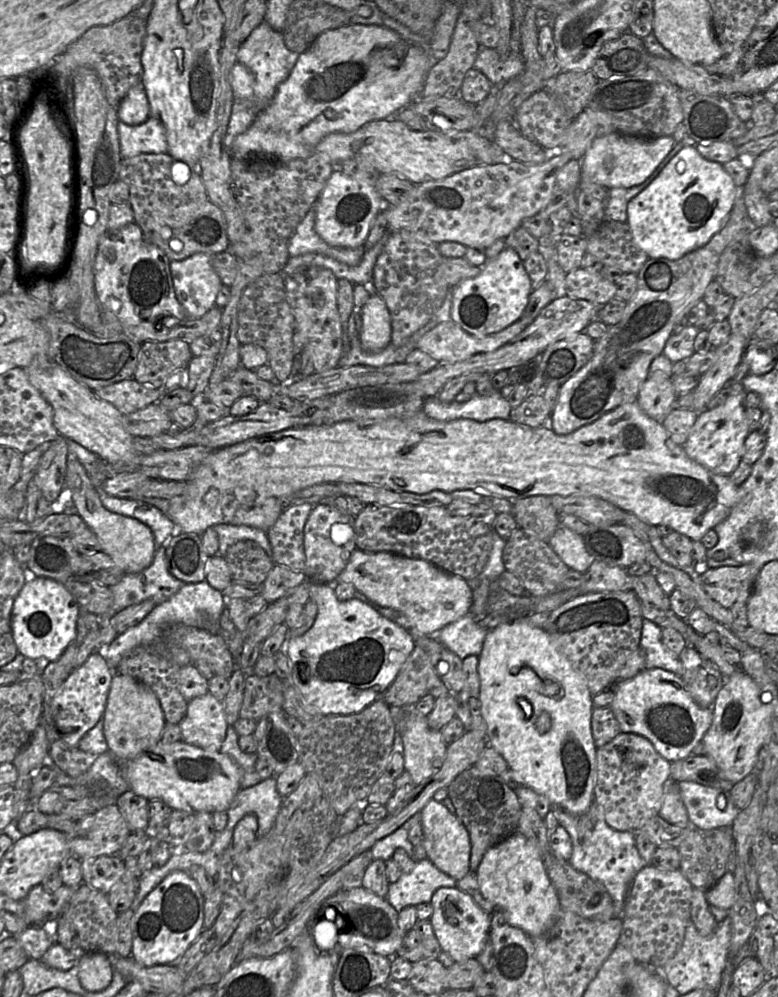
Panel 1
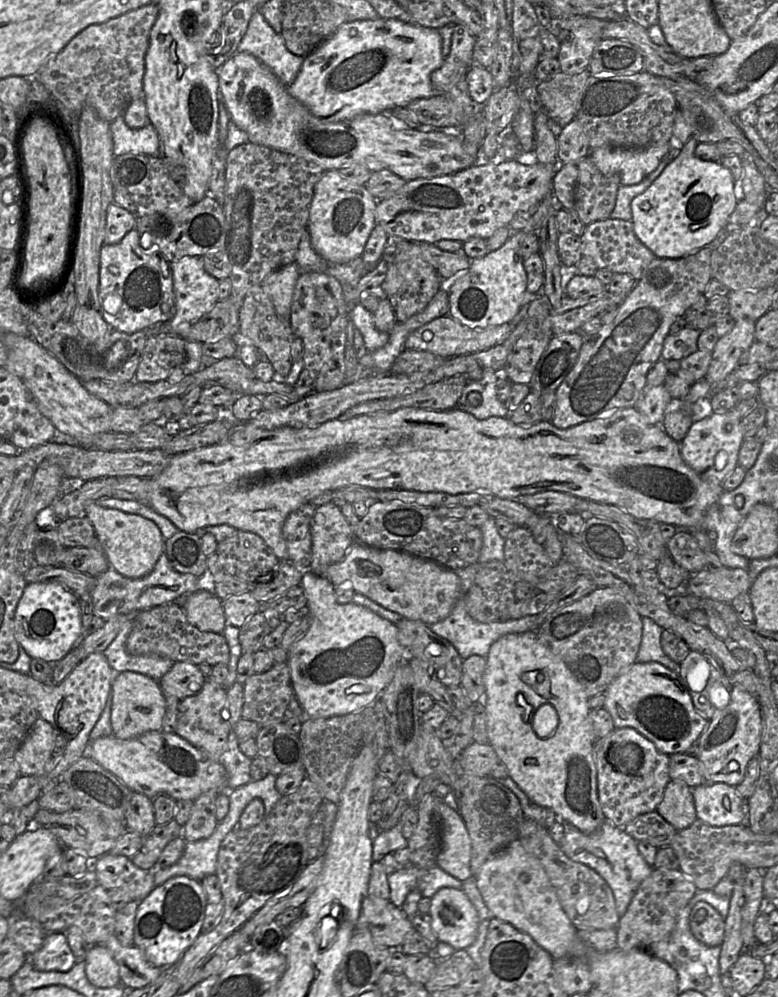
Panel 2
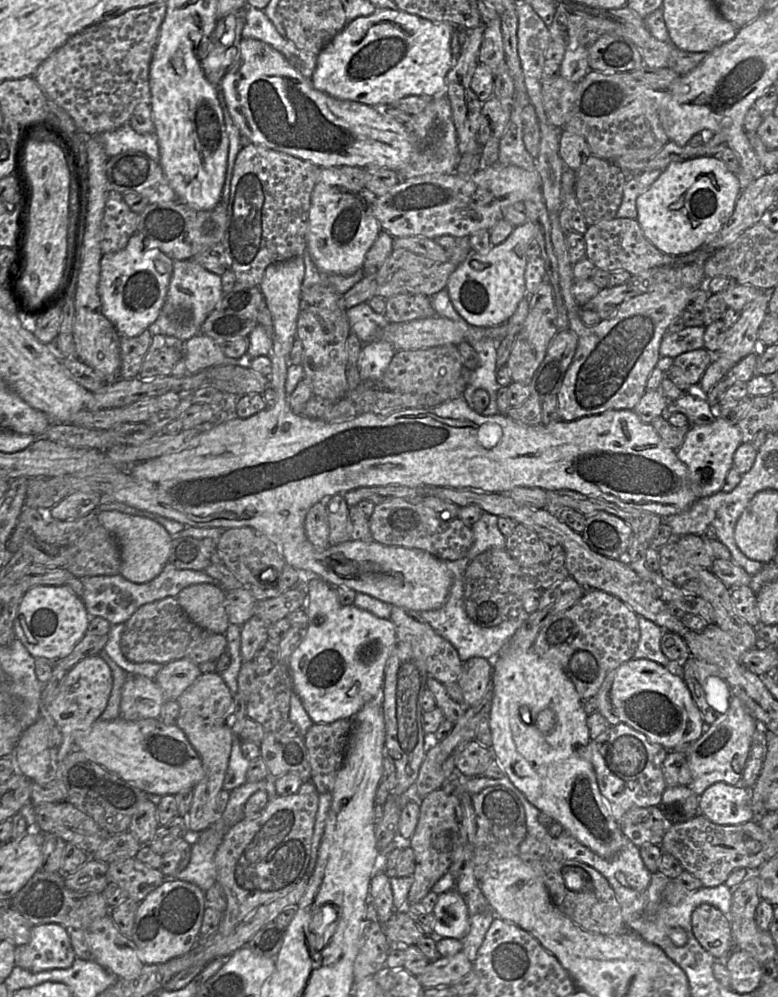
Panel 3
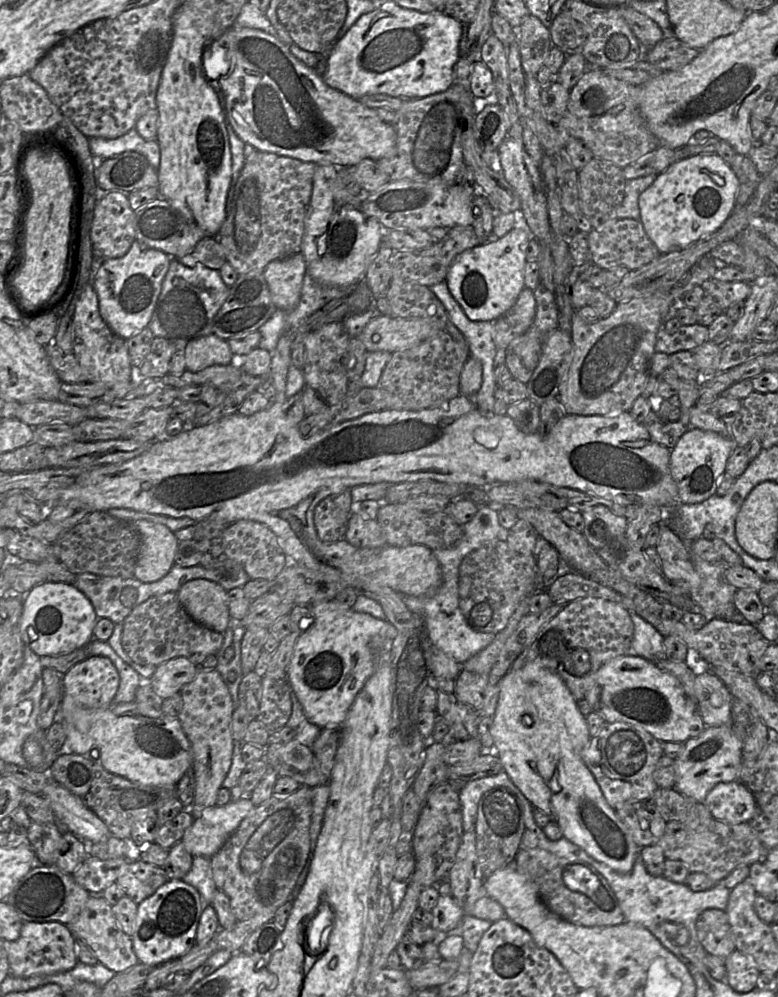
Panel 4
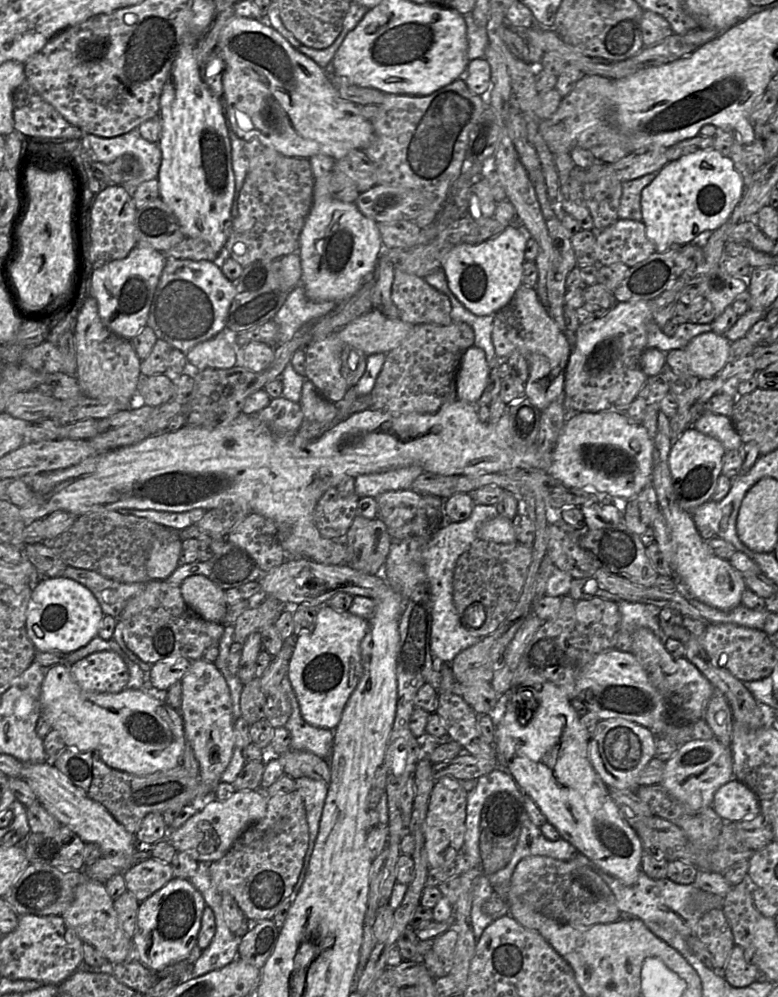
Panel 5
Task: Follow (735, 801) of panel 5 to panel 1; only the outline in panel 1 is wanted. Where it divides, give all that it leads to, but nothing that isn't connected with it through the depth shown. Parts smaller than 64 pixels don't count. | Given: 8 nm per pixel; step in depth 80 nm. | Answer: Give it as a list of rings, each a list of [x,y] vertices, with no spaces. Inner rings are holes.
[[[690,781],[677,782],[677,785],[688,812],[689,826],[703,830],[732,827],[741,810],[733,804],[730,792]],[[720,794],[726,795],[727,805],[723,810],[717,807]]]

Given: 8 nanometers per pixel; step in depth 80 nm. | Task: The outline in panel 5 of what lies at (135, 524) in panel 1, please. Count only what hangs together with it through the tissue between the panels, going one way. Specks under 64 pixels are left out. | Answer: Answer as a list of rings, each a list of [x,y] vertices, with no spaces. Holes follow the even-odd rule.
[[[162,529],[154,535],[147,559],[149,580],[166,580],[179,566],[182,541],[173,529]]]

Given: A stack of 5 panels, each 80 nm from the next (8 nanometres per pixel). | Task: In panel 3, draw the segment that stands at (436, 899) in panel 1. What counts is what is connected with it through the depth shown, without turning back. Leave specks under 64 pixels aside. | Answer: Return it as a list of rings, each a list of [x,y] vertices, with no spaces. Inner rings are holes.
[[[456,890],[438,895],[433,909],[434,935],[462,940],[469,932],[469,913],[464,897]]]

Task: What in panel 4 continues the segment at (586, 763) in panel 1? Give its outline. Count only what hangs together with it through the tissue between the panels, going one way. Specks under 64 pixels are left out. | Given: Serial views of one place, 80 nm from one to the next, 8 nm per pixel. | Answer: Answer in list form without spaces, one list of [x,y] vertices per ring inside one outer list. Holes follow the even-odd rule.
[[[526,662],[521,668],[511,670],[500,682],[500,693],[496,710],[492,716],[491,735],[493,737],[493,751],[501,761],[503,770],[508,774],[514,785],[523,793],[534,808],[538,808],[550,817],[560,828],[563,836],[572,843],[585,850],[592,858],[607,865],[620,873],[628,873],[632,870],[635,860],[639,854],[639,847],[633,841],[628,829],[618,817],[616,810],[606,801],[600,786],[598,785],[592,772],[583,760],[583,751],[590,741],[590,735],[586,722],[586,717],[580,712],[577,701],[562,678],[554,671],[539,664]]]

